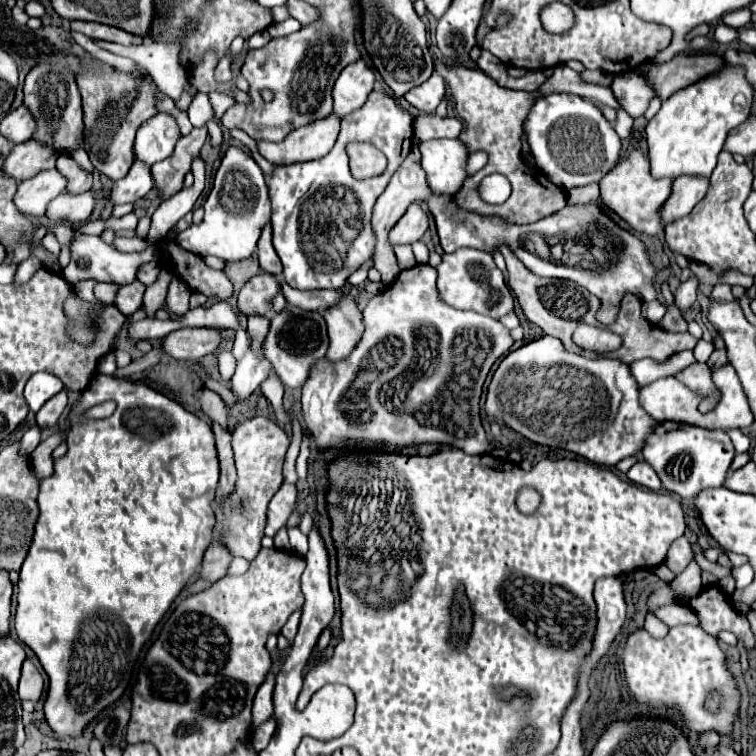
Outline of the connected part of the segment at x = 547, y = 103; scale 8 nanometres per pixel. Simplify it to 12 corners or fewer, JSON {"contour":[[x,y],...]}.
{"contour":[[549,95],[529,111],[537,167],[563,189],[619,161],[599,107]]}

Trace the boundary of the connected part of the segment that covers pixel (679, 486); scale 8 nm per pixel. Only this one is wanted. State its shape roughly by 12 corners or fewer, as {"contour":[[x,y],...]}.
{"contour":[[663,421],[641,449],[681,499],[721,487],[723,431]]}

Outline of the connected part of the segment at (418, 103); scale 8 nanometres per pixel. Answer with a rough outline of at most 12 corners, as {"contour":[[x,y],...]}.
{"contour":[[433,73],[405,95],[421,113],[435,113],[445,97],[445,81]]}

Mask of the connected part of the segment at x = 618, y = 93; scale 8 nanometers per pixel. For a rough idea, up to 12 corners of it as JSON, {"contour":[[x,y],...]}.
{"contour":[[635,71],[613,77],[611,91],[631,117],[645,113],[653,89]]}

